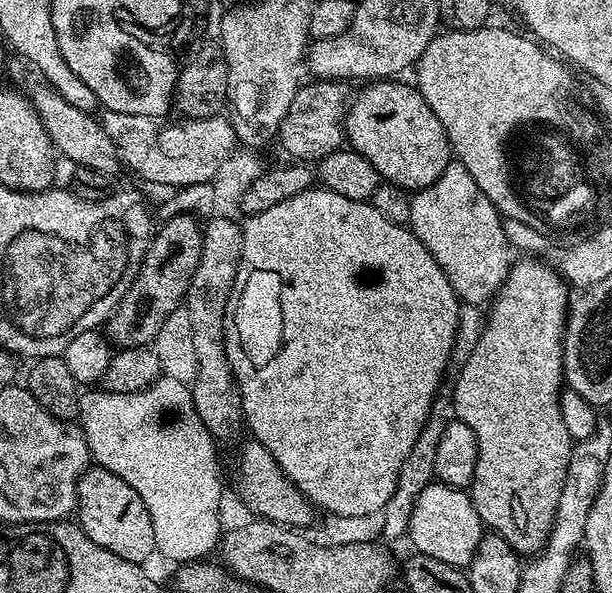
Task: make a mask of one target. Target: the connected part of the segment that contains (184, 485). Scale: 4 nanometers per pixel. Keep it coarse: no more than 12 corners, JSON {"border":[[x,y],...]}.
{"border":[[190,386],[84,390],[90,458],[175,565],[221,541],[216,440]]}

